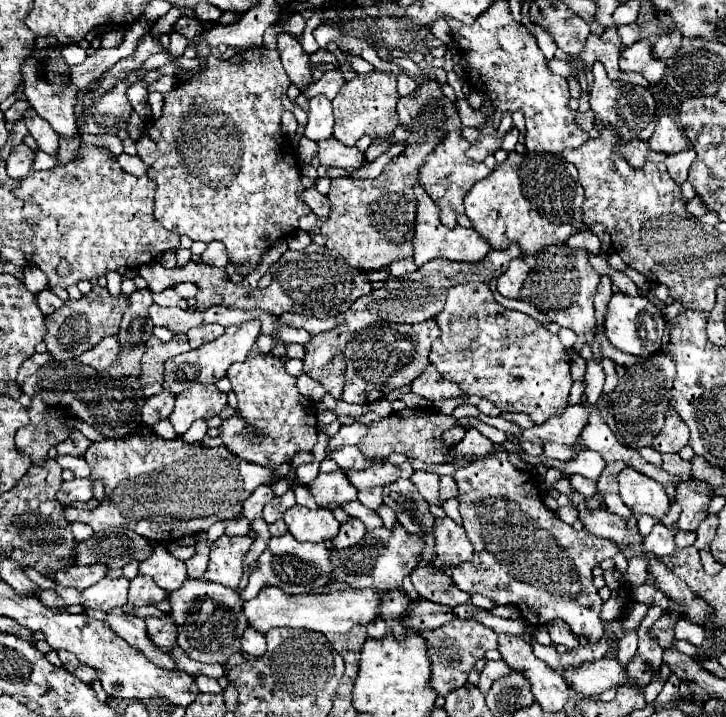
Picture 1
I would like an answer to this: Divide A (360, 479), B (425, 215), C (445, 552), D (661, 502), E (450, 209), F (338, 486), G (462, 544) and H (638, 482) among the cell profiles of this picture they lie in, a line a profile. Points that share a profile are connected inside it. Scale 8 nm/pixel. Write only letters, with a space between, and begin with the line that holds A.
A
B
C G
D H
E
F

